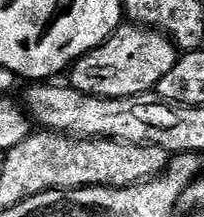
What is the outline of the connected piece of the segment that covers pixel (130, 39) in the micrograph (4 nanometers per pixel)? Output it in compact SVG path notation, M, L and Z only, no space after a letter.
M119 26L99 48L75 60L69 69L69 87L102 100L128 98L153 93L160 78L176 66L180 52L169 36L141 26Z

